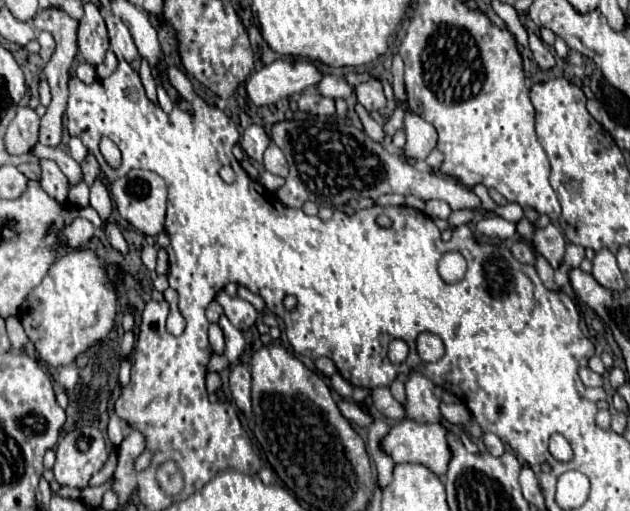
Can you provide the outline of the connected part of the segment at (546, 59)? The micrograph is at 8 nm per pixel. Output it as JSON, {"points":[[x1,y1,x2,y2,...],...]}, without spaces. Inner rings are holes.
{"points":[[528,31,528,35,530,35,530,49,532,49,532,55,534,55,534,61,538,63,538,67,540,67,542,71,552,69,554,63,556,63,554,53,542,43,542,39,540,39,536,33]]}

